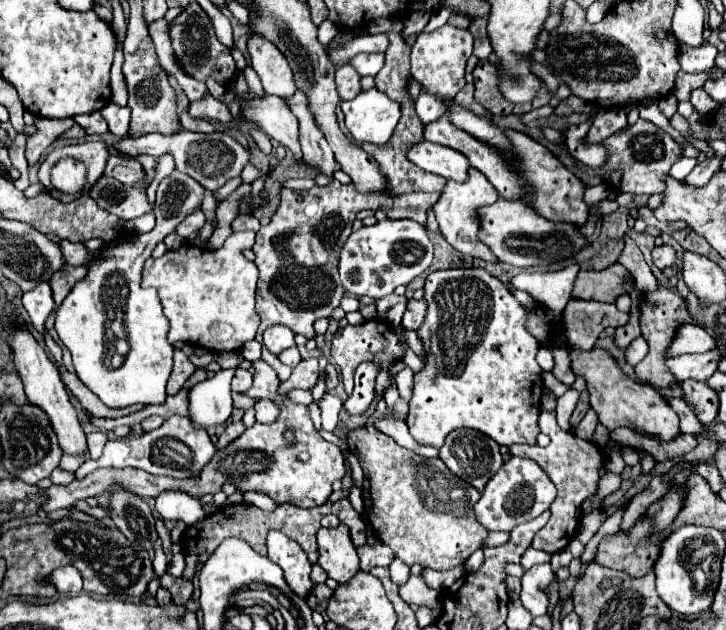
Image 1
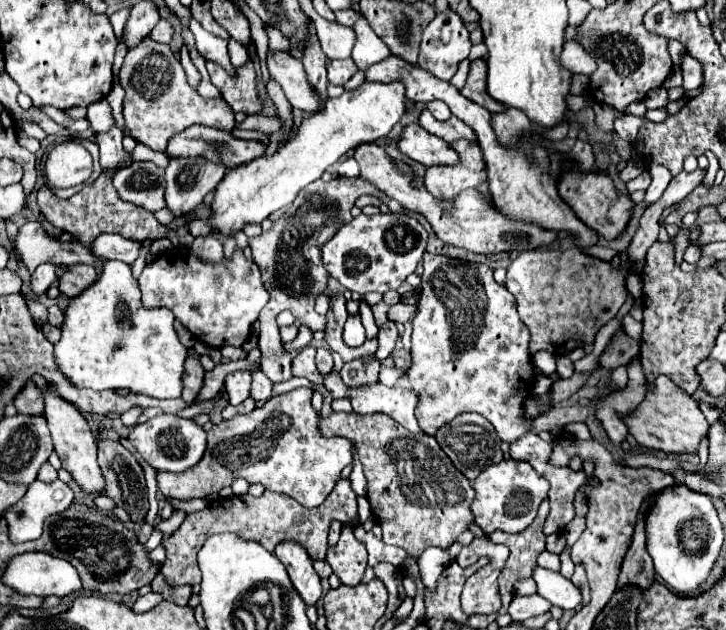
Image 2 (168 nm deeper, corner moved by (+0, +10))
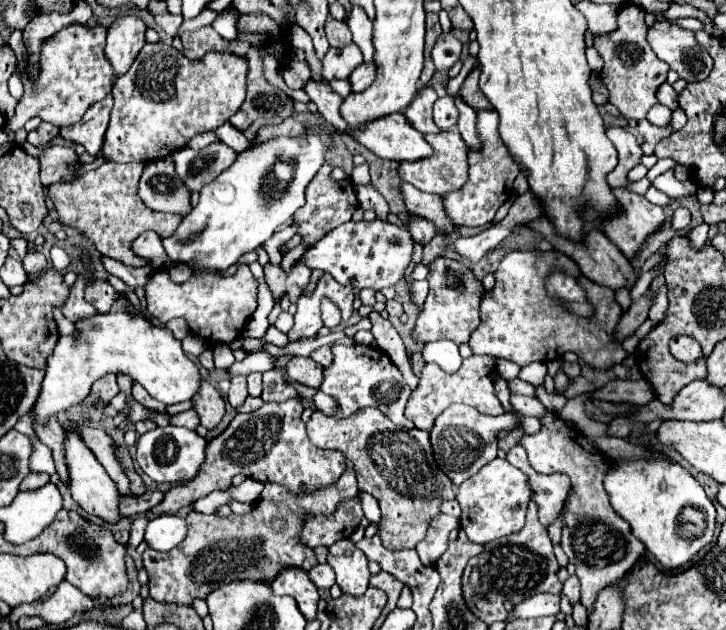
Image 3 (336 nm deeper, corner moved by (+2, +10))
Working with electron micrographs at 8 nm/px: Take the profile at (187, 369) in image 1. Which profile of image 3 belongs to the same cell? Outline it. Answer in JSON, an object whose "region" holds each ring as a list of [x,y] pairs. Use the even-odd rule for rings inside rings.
{"region":[[[203,381],[201,389],[193,397],[193,403],[195,403],[195,411],[201,419],[201,425],[205,425],[207,429],[215,429],[221,423],[221,419],[225,415],[225,399],[213,385]]]}

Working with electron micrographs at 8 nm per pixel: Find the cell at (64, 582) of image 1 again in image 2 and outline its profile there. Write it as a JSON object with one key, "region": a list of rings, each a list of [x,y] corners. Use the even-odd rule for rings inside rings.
{"region":[[[43,551],[23,553],[23,555],[13,557],[7,563],[7,569],[3,573],[3,583],[17,589],[23,595],[41,595],[41,597],[47,597],[47,595],[63,597],[63,595],[69,595],[69,593],[75,593],[81,589],[77,569],[69,561],[63,561],[63,559],[53,557],[51,553],[43,553]]]}

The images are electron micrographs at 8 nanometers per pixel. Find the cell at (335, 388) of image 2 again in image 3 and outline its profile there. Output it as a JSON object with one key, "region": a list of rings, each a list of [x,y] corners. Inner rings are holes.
{"region":[[[333,345],[333,363],[325,369],[325,379],[321,385],[321,391],[331,395],[337,401],[337,411],[335,419],[345,419],[353,415],[355,411],[363,407],[377,407],[381,413],[385,413],[395,425],[401,427],[415,427],[405,415],[405,405],[411,395],[411,389],[407,387],[401,371],[393,365],[393,361],[387,357],[385,351],[377,347],[367,347],[367,345]]]}

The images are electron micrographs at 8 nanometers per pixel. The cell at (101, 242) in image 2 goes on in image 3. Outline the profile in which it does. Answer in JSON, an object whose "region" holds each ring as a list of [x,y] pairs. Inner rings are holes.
{"region":[[[145,231],[145,233],[141,233],[137,239],[135,239],[135,243],[133,243],[133,251],[139,255],[139,257],[143,257],[143,259],[149,259],[149,265],[153,267],[153,269],[165,269],[165,267],[169,267],[171,265],[171,261],[169,261],[169,257],[167,257],[167,253],[165,253],[165,249],[163,249],[163,245],[161,245],[161,237],[153,231]]]}

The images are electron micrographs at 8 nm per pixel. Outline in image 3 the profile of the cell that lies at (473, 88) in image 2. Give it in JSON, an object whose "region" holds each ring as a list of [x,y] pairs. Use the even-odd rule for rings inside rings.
{"region":[[[475,67],[475,69],[467,75],[467,79],[463,81],[463,85],[461,85],[461,89],[459,89],[459,95],[461,95],[461,99],[463,99],[469,107],[473,107],[473,109],[491,109],[489,101],[485,101],[485,95],[481,93],[477,81],[479,81],[479,67]]]}

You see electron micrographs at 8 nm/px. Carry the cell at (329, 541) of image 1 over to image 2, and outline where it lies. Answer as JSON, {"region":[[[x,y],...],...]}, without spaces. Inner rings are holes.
{"region":[[[343,525],[341,537],[327,549],[327,563],[343,585],[357,585],[367,567],[367,551],[363,543],[353,537],[353,527]]]}

